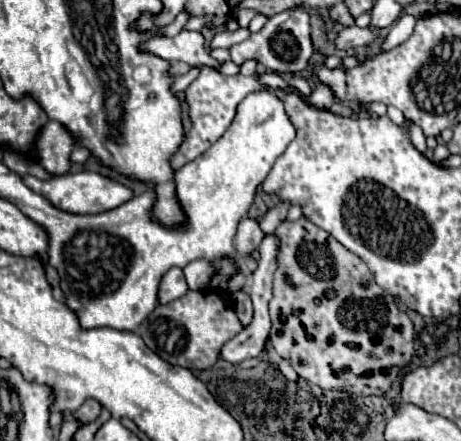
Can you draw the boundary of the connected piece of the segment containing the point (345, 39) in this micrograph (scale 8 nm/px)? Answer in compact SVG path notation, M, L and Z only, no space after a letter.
M352 25L352 27L346 27L340 31L338 39L334 41L340 49L350 49L350 47L360 47L360 45L368 45L376 39L376 33L372 27L358 27L358 25Z

